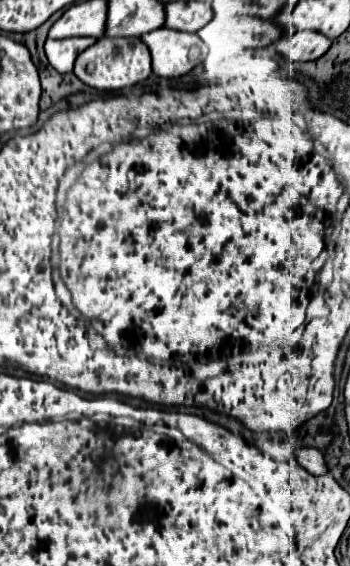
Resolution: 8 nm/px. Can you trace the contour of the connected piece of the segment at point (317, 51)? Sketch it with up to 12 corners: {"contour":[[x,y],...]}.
{"contour":[[304,30],[274,42],[292,62],[320,58],[332,40]]}

